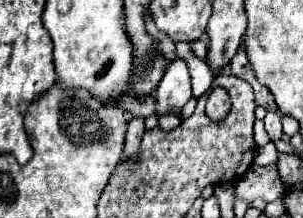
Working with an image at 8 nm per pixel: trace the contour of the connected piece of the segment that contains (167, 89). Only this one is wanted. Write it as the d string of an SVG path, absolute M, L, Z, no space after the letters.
M176 59L170 63L164 81L160 81L156 89L156 113L178 115L190 97L192 97L190 71L182 59Z

